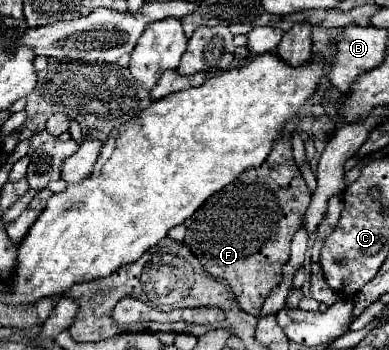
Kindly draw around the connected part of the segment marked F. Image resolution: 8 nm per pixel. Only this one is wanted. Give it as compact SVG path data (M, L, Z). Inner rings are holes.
M277 138L271 154L259 168L243 172L227 188L219 190L209 200L205 200L205 204L201 204L199 210L185 220L187 226L185 244L195 252L205 270L209 270L213 276L225 278L233 286L241 310L257 316L271 288L277 288L281 284L283 266L289 262L291 238L299 230L307 206L309 206L309 190L299 166L293 160L291 142L287 138Z

